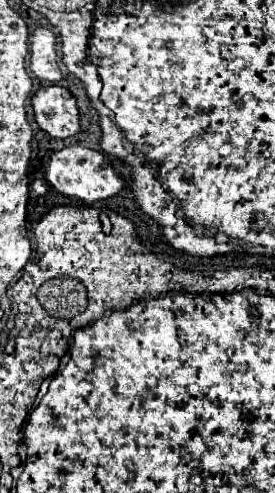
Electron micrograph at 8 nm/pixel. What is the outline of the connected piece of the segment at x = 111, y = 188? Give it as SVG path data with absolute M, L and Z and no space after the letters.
M68 146L68 148L62 148L60 152L54 152L48 160L46 180L58 194L68 196L68 198L78 198L84 204L106 200L118 194L124 184L102 152L96 152L84 146Z

